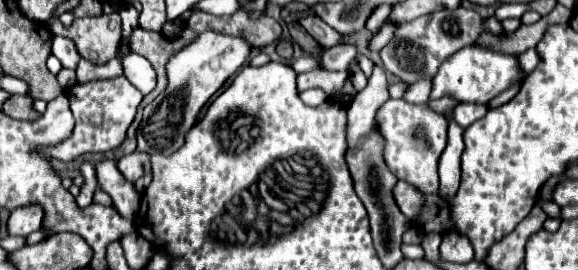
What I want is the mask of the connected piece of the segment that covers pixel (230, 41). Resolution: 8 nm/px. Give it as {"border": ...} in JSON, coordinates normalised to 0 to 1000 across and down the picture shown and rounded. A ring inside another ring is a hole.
{"border":[[[349,119],[322,178],[315,178],[287,237],[291,319],[253,400],[239,467],[239,556],[256,570],[298,570],[318,533],[322,489],[336,467],[349,393],[384,326],[384,311],[408,274],[433,215],[436,170],[419,133],[384,119]]]}

